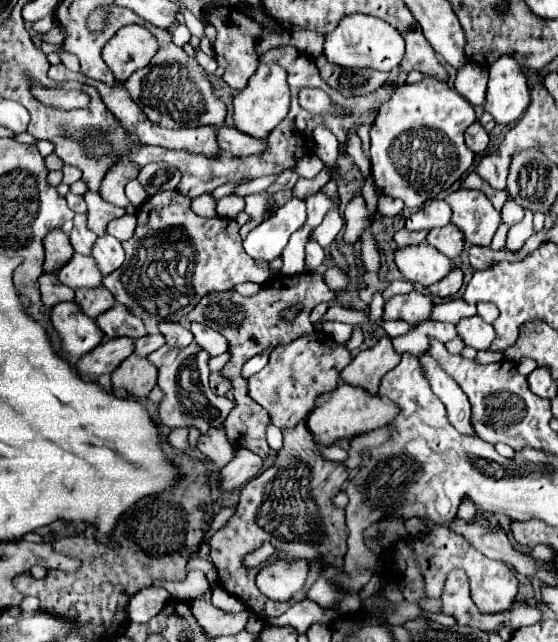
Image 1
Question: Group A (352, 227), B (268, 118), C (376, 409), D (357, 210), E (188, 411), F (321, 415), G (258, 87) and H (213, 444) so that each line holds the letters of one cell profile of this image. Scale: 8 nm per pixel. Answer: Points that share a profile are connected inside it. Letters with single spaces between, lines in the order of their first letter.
A D
B G
C F
E
H

